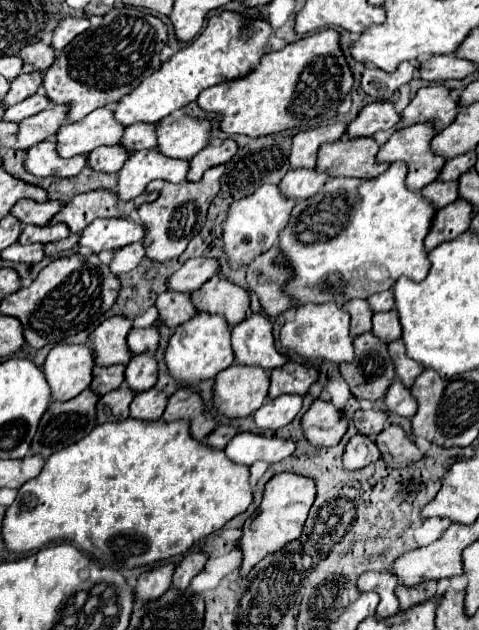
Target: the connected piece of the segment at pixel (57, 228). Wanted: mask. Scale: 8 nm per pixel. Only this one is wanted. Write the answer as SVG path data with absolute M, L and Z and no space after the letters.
M51 224L51 226L25 226L23 232L21 232L21 238L19 242L21 244L31 244L31 242L57 242L57 240L63 240L71 234L71 230L65 226L65 224Z

